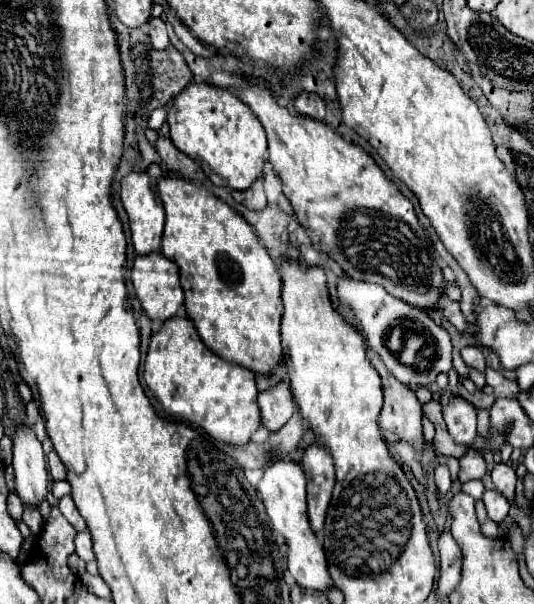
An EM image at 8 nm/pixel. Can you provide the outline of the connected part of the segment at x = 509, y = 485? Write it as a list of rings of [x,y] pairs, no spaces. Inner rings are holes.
[[[494,465],[492,469],[492,483],[494,487],[508,499],[512,501],[514,499],[514,489],[516,489],[516,471],[510,467],[510,465]]]

